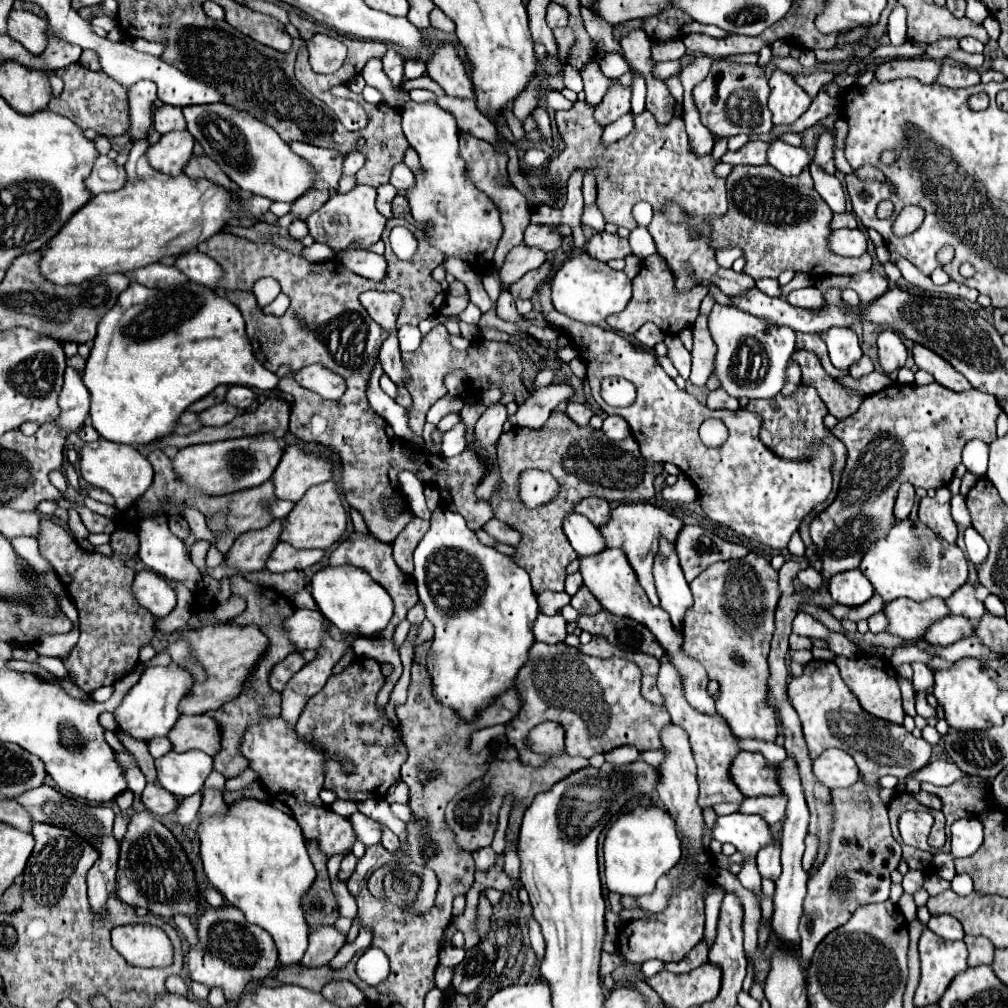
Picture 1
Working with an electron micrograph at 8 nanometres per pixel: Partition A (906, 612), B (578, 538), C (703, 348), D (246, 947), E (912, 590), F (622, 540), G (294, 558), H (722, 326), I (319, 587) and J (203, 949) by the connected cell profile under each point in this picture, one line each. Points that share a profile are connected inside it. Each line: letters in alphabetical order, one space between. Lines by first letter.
A
B
C
D J
E
F
G
H
I

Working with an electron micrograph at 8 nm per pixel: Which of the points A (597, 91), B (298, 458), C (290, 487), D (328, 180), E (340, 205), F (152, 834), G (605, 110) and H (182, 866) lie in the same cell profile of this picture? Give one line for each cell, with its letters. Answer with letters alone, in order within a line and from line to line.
A
B C
D
E
F H
G

